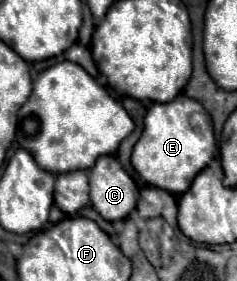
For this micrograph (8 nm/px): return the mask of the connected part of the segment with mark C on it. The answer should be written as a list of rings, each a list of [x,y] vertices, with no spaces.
[[[101,156],[88,170],[90,202],[109,222],[123,220],[137,204],[137,186],[115,156]]]

